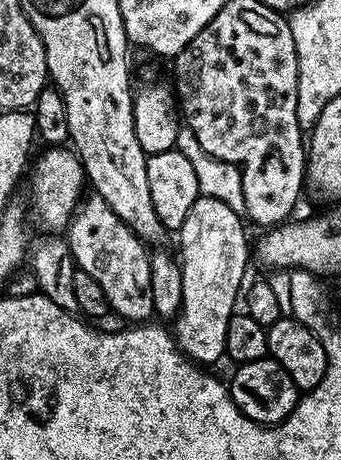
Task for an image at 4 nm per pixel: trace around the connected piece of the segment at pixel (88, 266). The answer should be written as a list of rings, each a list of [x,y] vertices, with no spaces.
[[[89,195],[80,202],[69,222],[67,240],[78,269],[87,271],[87,275],[99,282],[114,314],[126,317],[129,323],[145,323],[154,316],[146,242],[140,241],[130,231],[127,223],[107,207],[103,198]]]

